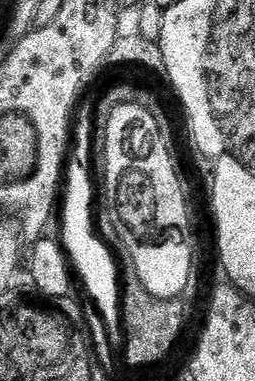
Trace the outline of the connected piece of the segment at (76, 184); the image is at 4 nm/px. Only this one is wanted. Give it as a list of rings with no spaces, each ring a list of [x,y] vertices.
[[[68,166],[68,173],[64,178],[64,202],[66,198],[66,207],[61,207],[60,218],[62,214],[62,234],[60,241],[72,263],[73,269],[82,277],[82,282],[86,285],[86,290],[90,293],[90,298],[94,301],[94,306],[98,309],[98,314],[102,317],[104,334],[108,339],[112,334],[123,337],[122,332],[122,308],[120,305],[120,266],[110,255],[110,250],[94,235],[94,226],[90,223],[90,209],[94,206],[94,182],[90,179],[92,176],[92,166]]]

